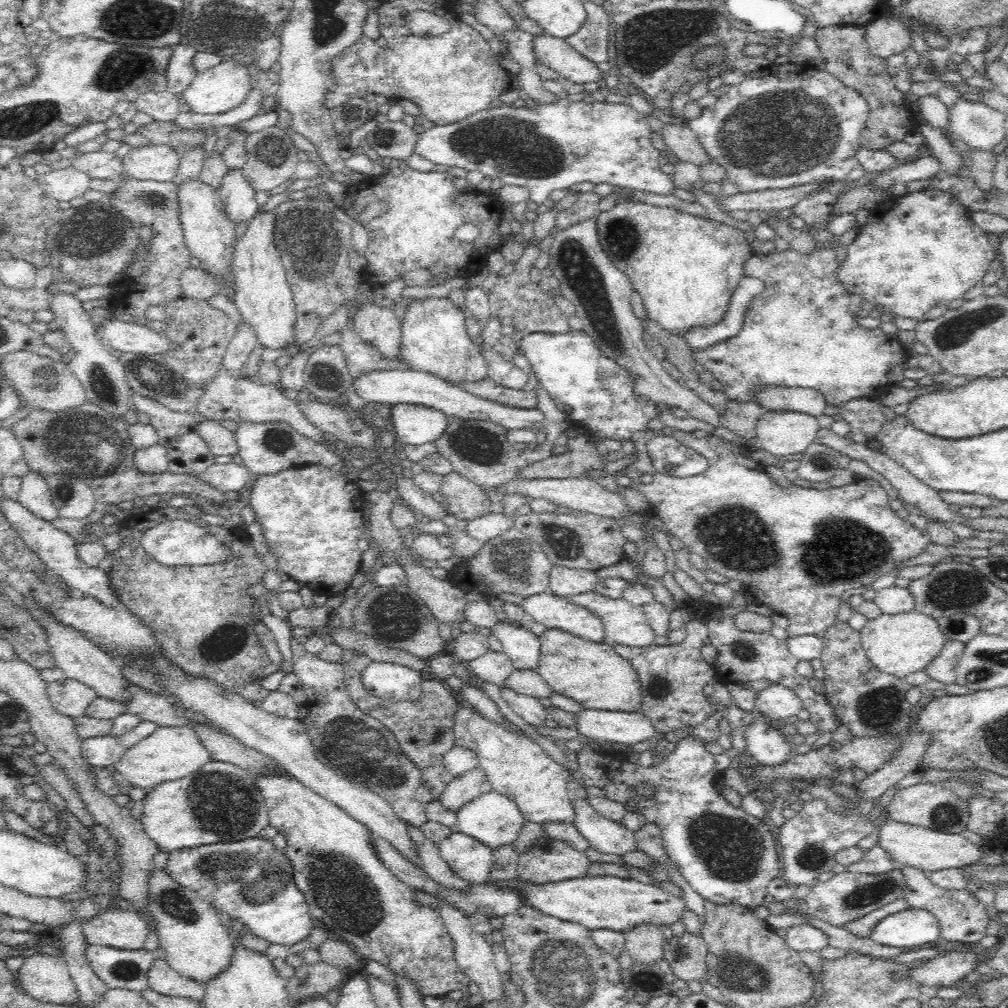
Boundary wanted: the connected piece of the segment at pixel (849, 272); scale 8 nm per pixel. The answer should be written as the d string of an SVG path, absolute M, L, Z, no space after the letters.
M932 186L914 193L880 202L868 214L868 221L858 228L856 239L846 246L846 258L839 262L836 279L850 296L876 304L902 318L920 318L931 308L946 306L962 298L972 286L983 282L990 263L997 258L987 234L974 225L971 211L953 194Z

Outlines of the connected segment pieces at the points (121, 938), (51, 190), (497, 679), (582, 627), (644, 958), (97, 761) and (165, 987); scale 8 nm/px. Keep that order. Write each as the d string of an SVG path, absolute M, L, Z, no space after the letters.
M112 904L85 921L83 933L90 945L136 950L146 942L147 922L138 912L124 911Z
M72 167L64 170L46 169L36 178L42 190L52 198L61 201L70 201L72 198L84 196L91 178Z
M489 650L484 656L468 661L465 665L477 682L486 680L500 686L515 669L510 657L503 651Z
M550 592L526 597L521 603L527 619L550 630L562 630L589 642L605 640L605 629L598 616Z
M640 922L624 932L625 950L636 963L654 964L662 959L667 930L658 924Z
M114 735L87 738L81 742L81 755L89 766L110 766L120 762L125 748Z
M156 959L148 973L150 989L164 996L190 998L202 1001L205 993L205 983L196 982L178 974L164 959Z

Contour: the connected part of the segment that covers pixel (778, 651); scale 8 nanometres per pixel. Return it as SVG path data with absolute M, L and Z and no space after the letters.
M706 608L704 620L708 620L710 643L716 647L718 657L715 660L715 672L729 674L724 676L726 682L747 683L756 680L766 680L769 684L778 683L794 691L800 700L801 709L810 713L810 722L822 732L833 733L840 722L836 718L834 708L822 694L816 694L808 685L806 672L799 670L802 663L792 654L787 646L787 640L778 640L770 631L762 633L740 632L735 628L733 618L715 618L713 608Z

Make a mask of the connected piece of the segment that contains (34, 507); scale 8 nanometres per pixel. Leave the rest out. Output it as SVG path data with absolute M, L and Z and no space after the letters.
M29 469L20 476L19 503L32 514L44 520L58 518L47 477Z

